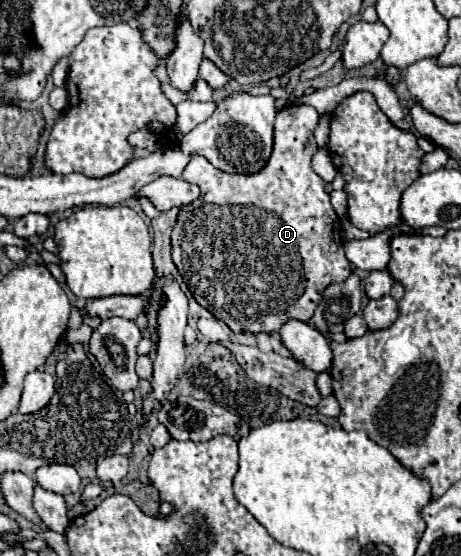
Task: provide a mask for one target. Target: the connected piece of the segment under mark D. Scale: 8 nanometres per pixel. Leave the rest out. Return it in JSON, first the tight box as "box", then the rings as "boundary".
{"box":[171,106,351,334],"boundary":[[[285,106],[277,112],[271,158],[259,172],[247,176],[219,172],[219,168],[211,166],[203,156],[193,156],[183,170],[183,180],[197,184],[201,196],[181,208],[177,216],[171,234],[173,262],[183,274],[183,280],[191,284],[193,298],[233,332],[271,334],[279,332],[289,318],[309,322],[325,286],[343,282],[351,274],[351,264],[345,258],[343,238],[339,234],[341,222],[329,202],[329,194],[325,194],[325,182],[311,168],[311,160],[317,152],[313,136],[317,124],[319,112],[313,106]]]}

